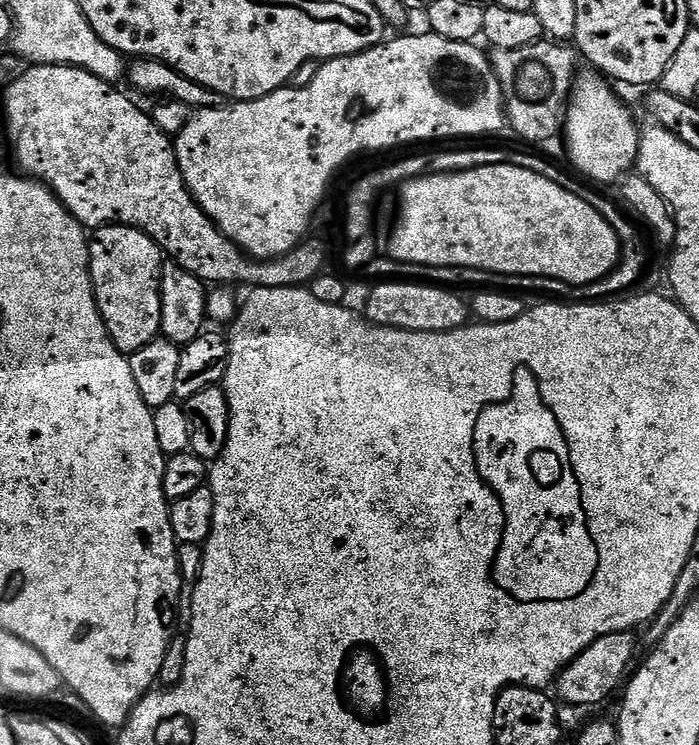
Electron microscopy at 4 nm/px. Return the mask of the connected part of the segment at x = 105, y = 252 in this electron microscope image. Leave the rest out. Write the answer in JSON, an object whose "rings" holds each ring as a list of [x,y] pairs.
{"rings":[[[110,224],[95,229],[88,245],[88,269],[92,275],[92,289],[96,305],[104,319],[108,337],[118,351],[131,354],[142,350],[150,341],[161,335],[160,330],[160,273],[162,271],[162,249],[145,232],[127,228],[124,224]]]}

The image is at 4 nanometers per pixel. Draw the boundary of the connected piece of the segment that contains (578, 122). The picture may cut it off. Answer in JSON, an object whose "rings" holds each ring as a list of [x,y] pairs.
{"rings":[[[581,71],[572,85],[568,111],[564,114],[562,141],[569,162],[581,177],[600,186],[609,186],[615,180],[623,181],[636,168],[642,128],[636,125],[631,110],[616,97],[612,89],[615,87],[601,73],[587,71]]]}

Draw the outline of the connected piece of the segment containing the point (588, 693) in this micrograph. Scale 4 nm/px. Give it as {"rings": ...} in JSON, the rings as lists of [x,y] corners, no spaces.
{"rings":[[[615,632],[606,634],[590,646],[586,646],[586,650],[582,650],[582,654],[578,654],[578,658],[571,660],[556,677],[555,695],[561,701],[564,699],[566,703],[573,704],[576,708],[588,708],[591,704],[600,704],[603,700],[610,699],[615,694],[616,687],[618,692],[621,685],[625,683],[633,667],[632,655],[636,652],[634,637],[632,632]]]}

